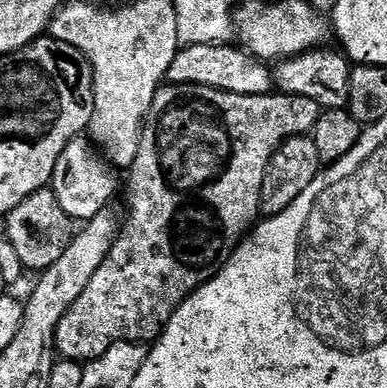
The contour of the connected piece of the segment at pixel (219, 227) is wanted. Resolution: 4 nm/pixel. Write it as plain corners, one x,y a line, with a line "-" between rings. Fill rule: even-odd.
164,84
156,92
156,96
152,100
152,104
146,113
146,120
142,124
142,139
140,140
140,148
136,152
136,160
128,168
130,174
130,211
127,212
126,218
124,214
124,221
121,223
120,229
115,237
112,248
108,252
108,256
104,260
104,264
100,264
100,268
96,268
96,276
92,276
92,280
88,280
88,288
84,288
84,292
80,292
80,300
76,300
76,304
72,304
72,308
68,308
68,312
64,312
64,320
60,320
60,324
54,330
54,348
55,351
63,359
70,359
74,362
85,364
91,362
93,358
98,358
104,352
108,352
108,348
112,348
116,342
137,342
139,344
150,344
160,337
162,329
170,323
170,318
178,311
178,305
193,294
194,291
199,290
200,287
208,281
209,278
215,278
225,266
228,259
234,255
235,248
238,243
246,237
248,231
259,221
260,211
262,205
260,204
260,196
262,195
262,185
264,184
264,172
268,168
268,160
272,160
272,156
278,151
278,145
281,142
286,142
290,138
300,138
309,135
314,129
314,125
318,123
318,116
320,107
316,104
316,100
308,100
304,96
292,96
291,94
283,94
281,92
271,92
268,94
261,94
260,96
244,96
236,92
224,92
216,88
208,88
207,86
175,86
173,84

